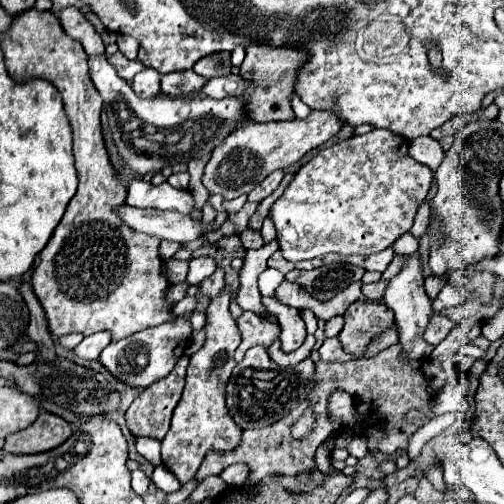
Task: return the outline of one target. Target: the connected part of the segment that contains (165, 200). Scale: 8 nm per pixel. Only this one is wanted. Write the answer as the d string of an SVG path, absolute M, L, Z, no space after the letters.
M132 179L128 187L128 199L126 203L130 207L142 207L142 209L168 209L188 215L194 207L194 199L186 189L176 189L168 183L152 185L142 179Z

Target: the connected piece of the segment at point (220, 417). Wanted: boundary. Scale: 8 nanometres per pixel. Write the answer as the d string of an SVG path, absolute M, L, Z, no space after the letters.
M226 285L224 291L220 291L220 295L212 299L206 311L206 343L198 353L190 357L182 399L174 409L172 427L162 439L162 463L178 477L180 483L188 483L196 475L208 451L232 451L240 445L242 439L242 427L236 425L226 407L226 383L232 369L236 367L234 351L240 345L240 333L236 329L236 321L230 315L228 303L230 291Z

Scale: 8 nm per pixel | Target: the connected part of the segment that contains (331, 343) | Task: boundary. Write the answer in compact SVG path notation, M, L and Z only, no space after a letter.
M327 338L319 349L320 359L330 362L330 359L352 359L350 353L343 351L337 338Z

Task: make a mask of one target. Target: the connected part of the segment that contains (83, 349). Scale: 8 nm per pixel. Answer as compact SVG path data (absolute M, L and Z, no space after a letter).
M108 331L88 335L88 337L84 337L84 341L78 343L72 351L74 351L80 359L92 361L92 359L96 359L96 357L100 355L100 351L102 351L106 345L110 345L110 337L108 337L108 335L110 335Z

